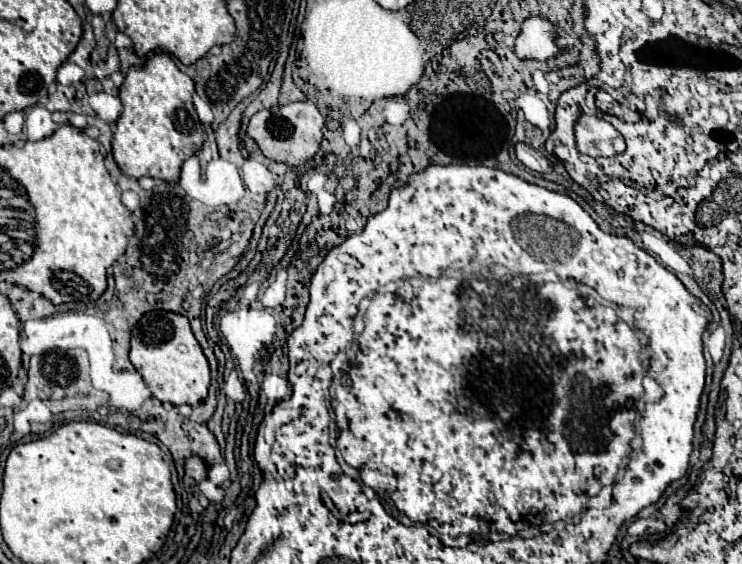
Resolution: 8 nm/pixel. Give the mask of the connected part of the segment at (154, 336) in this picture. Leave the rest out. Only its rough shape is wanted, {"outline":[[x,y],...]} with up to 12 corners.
{"outline":[[147,312],[131,362],[173,406],[207,398],[209,364],[185,316]]}

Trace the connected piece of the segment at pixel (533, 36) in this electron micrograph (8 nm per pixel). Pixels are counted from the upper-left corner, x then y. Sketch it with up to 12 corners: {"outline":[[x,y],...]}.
{"outline":[[529,16],[513,42],[519,60],[549,62],[569,46],[557,26]]}

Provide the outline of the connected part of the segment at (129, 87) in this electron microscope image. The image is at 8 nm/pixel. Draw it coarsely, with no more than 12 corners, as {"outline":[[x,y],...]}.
{"outline":[[169,54],[129,68],[113,158],[179,182],[203,144],[193,80]]}

